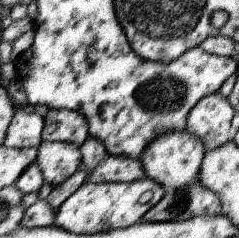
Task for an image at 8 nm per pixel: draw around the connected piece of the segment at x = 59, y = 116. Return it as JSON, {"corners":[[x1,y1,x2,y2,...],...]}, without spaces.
{"corners":[[50,109,44,118,44,141,64,141,81,147,89,136,87,120,79,112]]}

